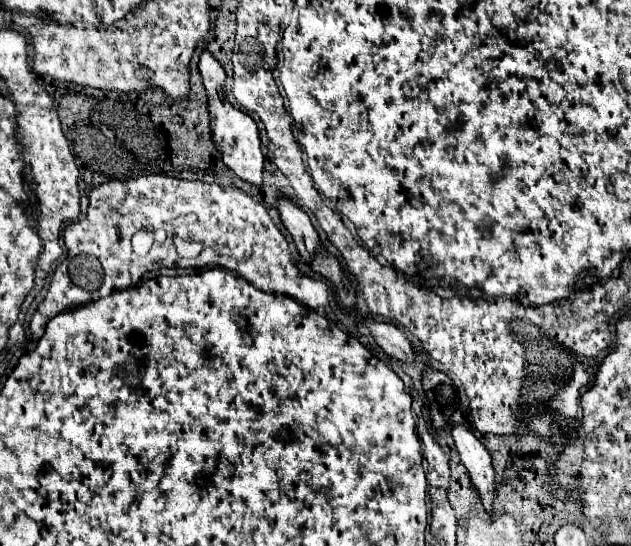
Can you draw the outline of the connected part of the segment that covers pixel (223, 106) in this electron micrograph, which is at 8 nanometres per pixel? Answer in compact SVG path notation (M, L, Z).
M203 50L201 60L199 60L199 72L203 78L203 86L207 90L207 108L211 116L211 138L215 148L221 152L221 160L243 180L247 180L253 186L261 186L261 172L263 172L263 152L261 152L261 140L259 140L259 130L253 118L239 108L235 108L223 88L225 88L225 70L223 66L207 52Z

